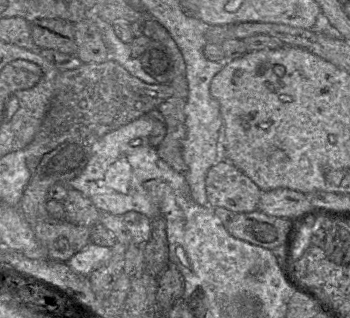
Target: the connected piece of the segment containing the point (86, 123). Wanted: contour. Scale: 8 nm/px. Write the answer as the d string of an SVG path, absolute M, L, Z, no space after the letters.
M111 58L103 63L81 63L75 69L60 71L46 116L32 142L24 149L30 178L18 205L36 239L46 250L49 260L67 262L90 243L91 234L91 227L77 226L67 220L56 220L50 216L46 210L49 189L57 183L67 183L83 171L90 158L91 148L99 138L157 109L172 94L173 88L170 84L144 83Z

